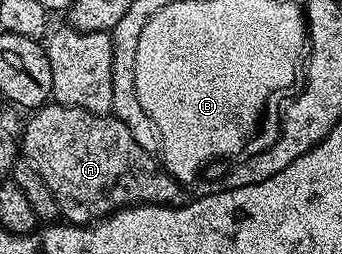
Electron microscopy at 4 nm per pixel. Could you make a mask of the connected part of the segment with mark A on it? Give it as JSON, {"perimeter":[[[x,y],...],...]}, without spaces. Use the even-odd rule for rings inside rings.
{"perimeter":[[[50,101],[43,107],[38,107],[32,112],[33,115],[25,123],[25,132],[19,135],[19,151],[23,156],[24,162],[31,164],[35,169],[35,173],[39,173],[39,177],[43,177],[43,181],[47,181],[47,189],[51,189],[51,197],[55,197],[55,201],[61,210],[60,218],[69,225],[93,225],[105,218],[107,215],[113,215],[116,211],[122,211],[124,207],[135,207],[142,203],[160,203],[162,205],[177,205],[182,202],[183,191],[182,184],[176,179],[171,178],[169,172],[161,166],[156,158],[149,156],[151,153],[149,147],[140,147],[135,141],[135,137],[131,133],[131,129],[127,129],[127,125],[123,125],[123,121],[119,121],[112,114],[96,115],[95,113],[87,113],[78,107],[68,107],[56,101]]]}

